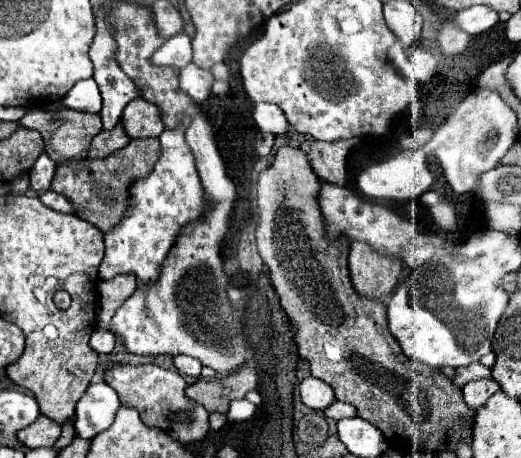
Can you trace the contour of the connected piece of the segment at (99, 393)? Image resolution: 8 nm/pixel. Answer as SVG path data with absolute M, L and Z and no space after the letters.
M105 382L89 384L87 392L77 402L77 410L75 410L77 436L91 440L99 432L107 430L113 424L119 406L121 402L111 386L107 386Z

